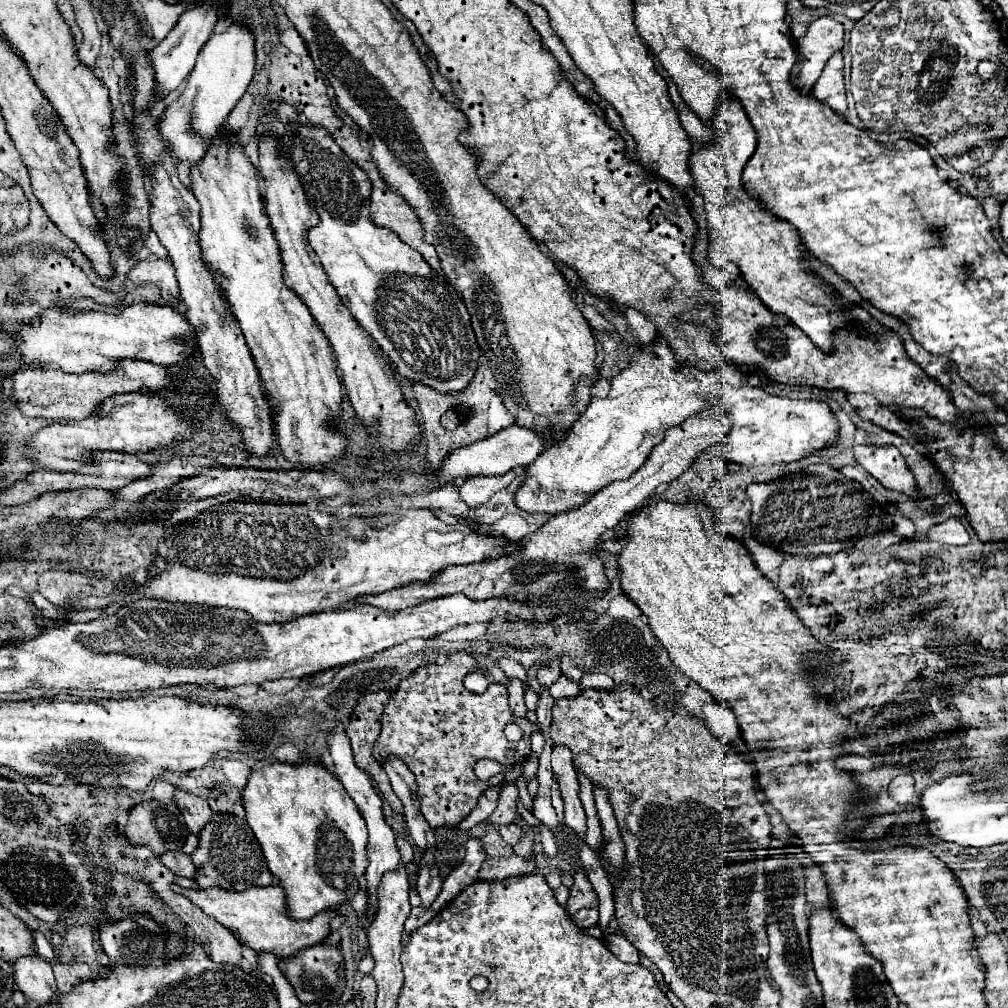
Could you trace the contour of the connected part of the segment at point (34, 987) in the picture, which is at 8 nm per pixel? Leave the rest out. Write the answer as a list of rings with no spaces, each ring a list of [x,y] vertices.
[[[38,956],[20,958],[14,964],[14,980],[16,988],[38,1006],[46,1006],[58,996],[52,966]]]

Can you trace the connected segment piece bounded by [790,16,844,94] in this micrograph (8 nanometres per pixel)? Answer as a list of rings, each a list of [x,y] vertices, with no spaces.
[[[820,16],[808,26],[804,38],[796,42],[798,62],[792,68],[790,80],[794,88],[802,94],[810,94],[820,72],[824,70],[828,58],[842,50],[844,46],[844,28],[830,16]]]

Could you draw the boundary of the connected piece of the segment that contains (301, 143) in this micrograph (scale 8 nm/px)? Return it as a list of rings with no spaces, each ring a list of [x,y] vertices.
[[[294,122],[288,124],[286,134],[280,138],[290,152],[294,166],[298,168],[296,172],[300,176],[310,204],[320,214],[320,224],[310,228],[308,242],[318,254],[330,284],[336,288],[342,304],[346,304],[352,318],[374,338],[384,356],[388,356],[394,362],[396,370],[404,378],[428,384],[436,392],[462,392],[462,388],[466,388],[466,384],[470,384],[470,380],[474,378],[480,358],[476,336],[470,326],[470,314],[464,306],[464,300],[446,282],[444,276],[434,272],[426,264],[426,260],[422,260],[420,252],[408,248],[408,244],[394,236],[394,232],[372,224],[370,180],[366,178],[366,172],[362,172],[352,160],[348,160],[348,156],[336,146],[336,142],[328,136],[324,128]]]

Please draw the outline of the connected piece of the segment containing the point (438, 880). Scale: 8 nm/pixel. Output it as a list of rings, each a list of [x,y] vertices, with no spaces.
[[[430,864],[430,866],[422,866],[420,868],[420,876],[418,876],[418,894],[422,898],[422,906],[432,906],[432,902],[438,898],[440,890],[442,890],[444,878],[440,876],[440,868],[438,864]]]

